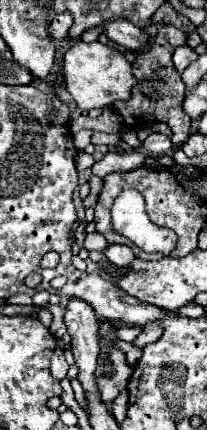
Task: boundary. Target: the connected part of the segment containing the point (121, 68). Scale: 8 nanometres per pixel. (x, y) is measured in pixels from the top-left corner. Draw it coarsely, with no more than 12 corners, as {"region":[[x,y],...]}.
{"region":[[78,41],[64,83],[84,111],[128,99],[134,75],[116,47]]}

